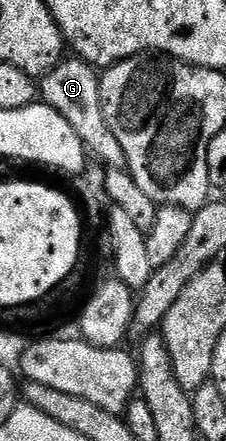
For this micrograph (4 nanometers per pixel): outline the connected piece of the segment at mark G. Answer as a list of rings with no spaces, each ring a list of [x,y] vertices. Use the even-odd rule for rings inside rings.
[[[80,57],[62,58],[55,69],[40,76],[39,95],[48,107],[55,108],[67,121],[71,121],[71,127],[79,133],[79,137],[85,143],[90,152],[93,151],[106,163],[106,168],[124,168],[125,154],[123,145],[115,138],[115,133],[107,125],[103,117],[103,105],[101,104],[101,81],[98,72],[90,64]]]

